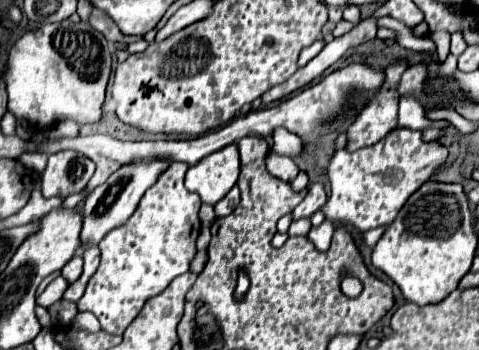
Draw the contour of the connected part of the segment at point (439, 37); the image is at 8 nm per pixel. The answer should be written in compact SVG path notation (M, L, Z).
M440 30L440 32L430 32L430 38L432 38L432 42L438 48L438 58L446 60L448 50L450 50L450 34L444 32L444 30Z

